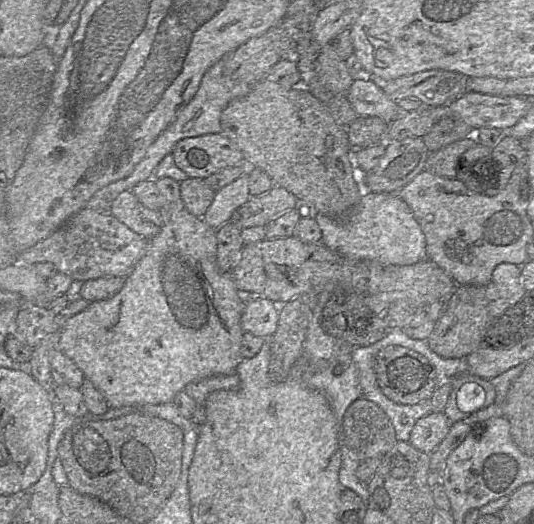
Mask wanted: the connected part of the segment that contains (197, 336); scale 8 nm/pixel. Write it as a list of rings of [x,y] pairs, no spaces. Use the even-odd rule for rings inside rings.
[[[169,177],[156,179],[155,181],[163,198],[163,205],[159,209],[163,218],[163,226],[160,233],[148,240],[146,253],[136,264],[133,271],[126,277],[123,288],[116,295],[109,299],[91,302],[85,310],[63,321],[60,327],[58,349],[73,360],[83,372],[85,378],[89,379],[99,390],[106,399],[108,408],[172,402],[175,395],[184,390],[187,384],[211,376],[232,375],[242,361],[240,346],[244,331],[241,328],[240,322],[246,303],[240,298],[239,291],[230,274],[219,270],[215,230],[209,227],[202,218],[189,213],[182,201],[180,183],[178,181]]]

